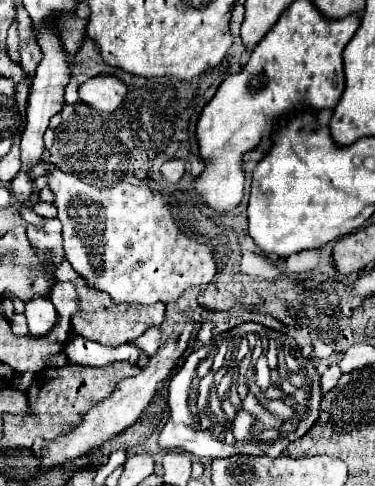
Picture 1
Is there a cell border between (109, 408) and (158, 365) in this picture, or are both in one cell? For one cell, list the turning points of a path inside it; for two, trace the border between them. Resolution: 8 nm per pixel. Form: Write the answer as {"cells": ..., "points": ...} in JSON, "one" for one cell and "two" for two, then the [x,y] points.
{"cells":"one","points":[[140,395]]}

